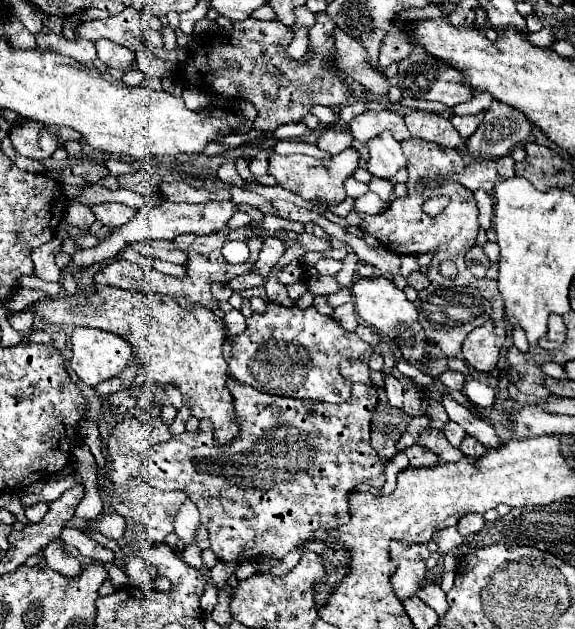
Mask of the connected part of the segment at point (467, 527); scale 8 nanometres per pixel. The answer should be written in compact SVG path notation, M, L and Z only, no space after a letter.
M466 514L464 518L460 518L460 522L458 522L458 532L462 534L462 536L470 536L470 534L476 534L476 532L480 532L482 530L482 526L484 526L484 518L478 514Z

